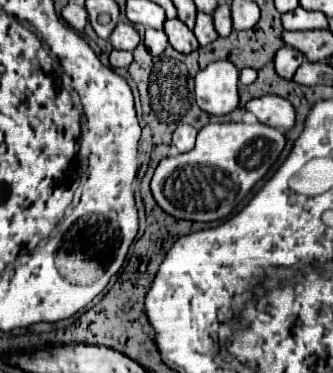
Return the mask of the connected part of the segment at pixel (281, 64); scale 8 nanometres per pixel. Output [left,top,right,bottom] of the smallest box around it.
[274,46,304,80]

